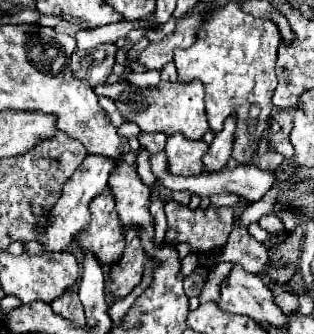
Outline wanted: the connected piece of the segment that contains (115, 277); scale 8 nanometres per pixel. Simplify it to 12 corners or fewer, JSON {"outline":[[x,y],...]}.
{"outline":[[127,228],[125,252],[109,270],[107,296],[125,298],[143,276],[145,250]]}

